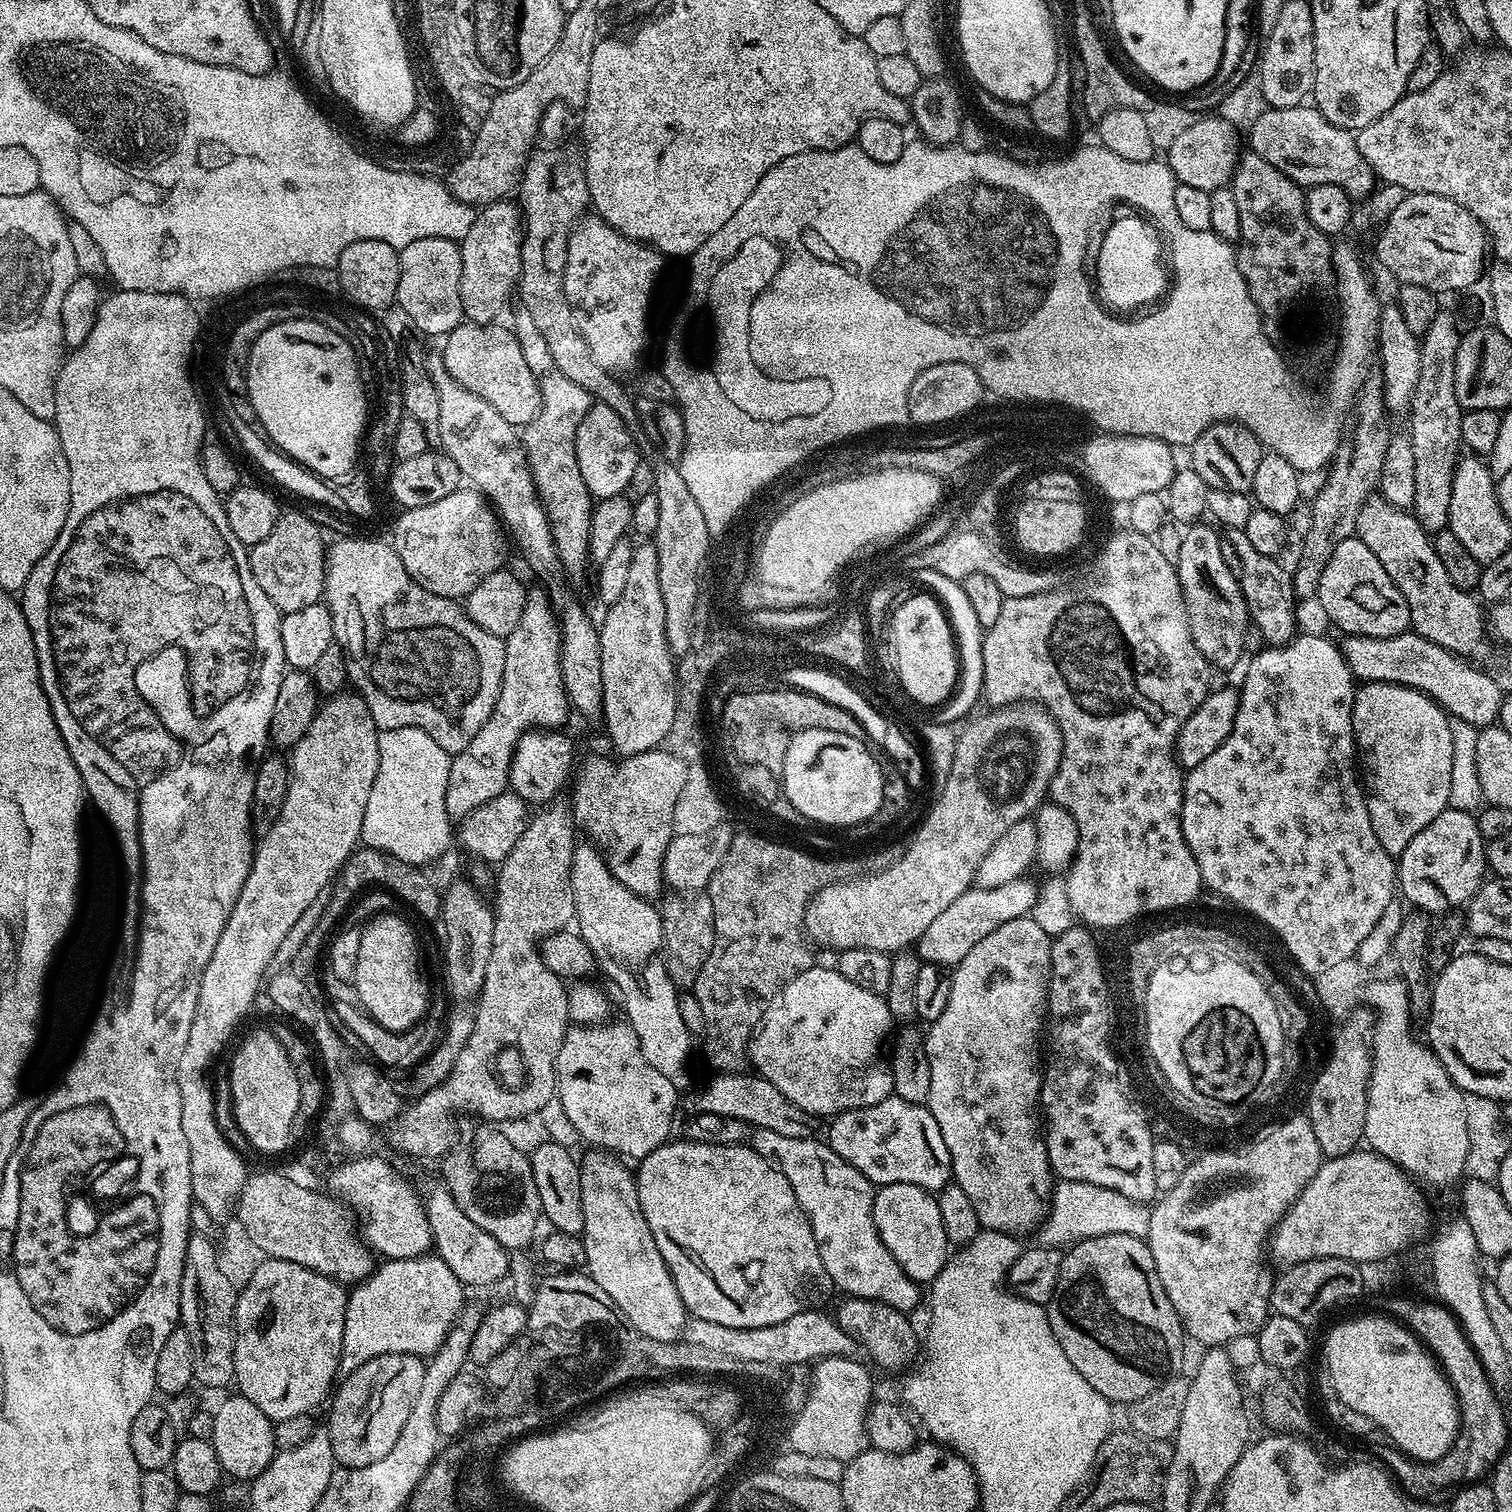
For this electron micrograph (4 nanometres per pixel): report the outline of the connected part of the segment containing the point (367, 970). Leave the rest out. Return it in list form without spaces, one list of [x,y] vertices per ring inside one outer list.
[[[376,916],[368,925],[363,925],[355,984],[359,1007],[386,1030],[405,1032],[424,1019],[430,1008],[430,997],[420,977],[420,948],[411,926],[402,917]]]

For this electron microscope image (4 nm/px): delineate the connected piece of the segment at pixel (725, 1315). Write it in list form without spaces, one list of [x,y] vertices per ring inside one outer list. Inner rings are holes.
[[[683,1138],[673,1139],[671,1142],[665,1142],[660,1148],[654,1149],[644,1159],[639,1161],[635,1169],[636,1189],[638,1190],[638,1202],[642,1206],[642,1214],[646,1218],[646,1222],[650,1222],[650,1234],[654,1234],[654,1242],[658,1242],[658,1250],[662,1250],[662,1258],[666,1262],[666,1266],[670,1270],[670,1274],[674,1278],[674,1286],[678,1286],[678,1294],[684,1303],[684,1311],[689,1317],[697,1320],[705,1320],[706,1322],[718,1322],[722,1326],[734,1326],[735,1328],[757,1328],[758,1326],[774,1326],[778,1322],[786,1322],[786,1318],[794,1318],[794,1314],[802,1314],[809,1310],[815,1309],[828,1296],[828,1291],[833,1291],[834,1285],[829,1274],[826,1272],[826,1267],[822,1264],[822,1257],[818,1254],[818,1243],[815,1242],[814,1231],[811,1229],[811,1224],[807,1220],[806,1214],[803,1212],[802,1206],[799,1205],[798,1198],[795,1197],[794,1190],[790,1186],[790,1182],[786,1177],[775,1169],[767,1160],[764,1160],[755,1152],[751,1146],[744,1144],[735,1144],[734,1146],[718,1146],[717,1144],[694,1144],[691,1140]]]

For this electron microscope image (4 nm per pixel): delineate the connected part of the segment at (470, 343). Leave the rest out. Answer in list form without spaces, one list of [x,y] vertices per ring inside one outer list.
[[[462,322],[454,331],[443,337],[442,355],[446,370],[455,382],[461,383],[466,390],[478,394],[485,402],[490,402],[507,422],[515,426],[526,426],[540,413],[540,387],[530,374],[530,366],[526,366],[526,358],[522,354],[522,346],[518,346],[518,338],[511,327],[503,328],[503,323],[474,324]]]

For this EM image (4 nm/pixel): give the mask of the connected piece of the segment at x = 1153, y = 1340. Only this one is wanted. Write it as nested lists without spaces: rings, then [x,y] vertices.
[[[1106,1234],[1105,1236],[1092,1236],[1089,1240],[1077,1239],[1076,1245],[1069,1252],[1063,1253],[1060,1261],[1060,1273],[1056,1279],[1056,1285],[1052,1291],[1052,1298],[1046,1305],[1050,1330],[1054,1330],[1054,1338],[1058,1338],[1058,1346],[1066,1350],[1066,1358],[1070,1358],[1070,1363],[1098,1394],[1102,1394],[1113,1405],[1130,1406],[1136,1400],[1146,1398],[1154,1390],[1158,1390],[1164,1381],[1177,1375],[1181,1371],[1180,1363],[1184,1360],[1184,1340],[1186,1333],[1181,1324],[1174,1306],[1170,1306],[1170,1298],[1166,1298],[1166,1290],[1162,1290],[1162,1282],[1158,1278],[1158,1270],[1154,1266],[1154,1258],[1150,1254],[1147,1243],[1141,1237],[1131,1236],[1130,1234]]]

